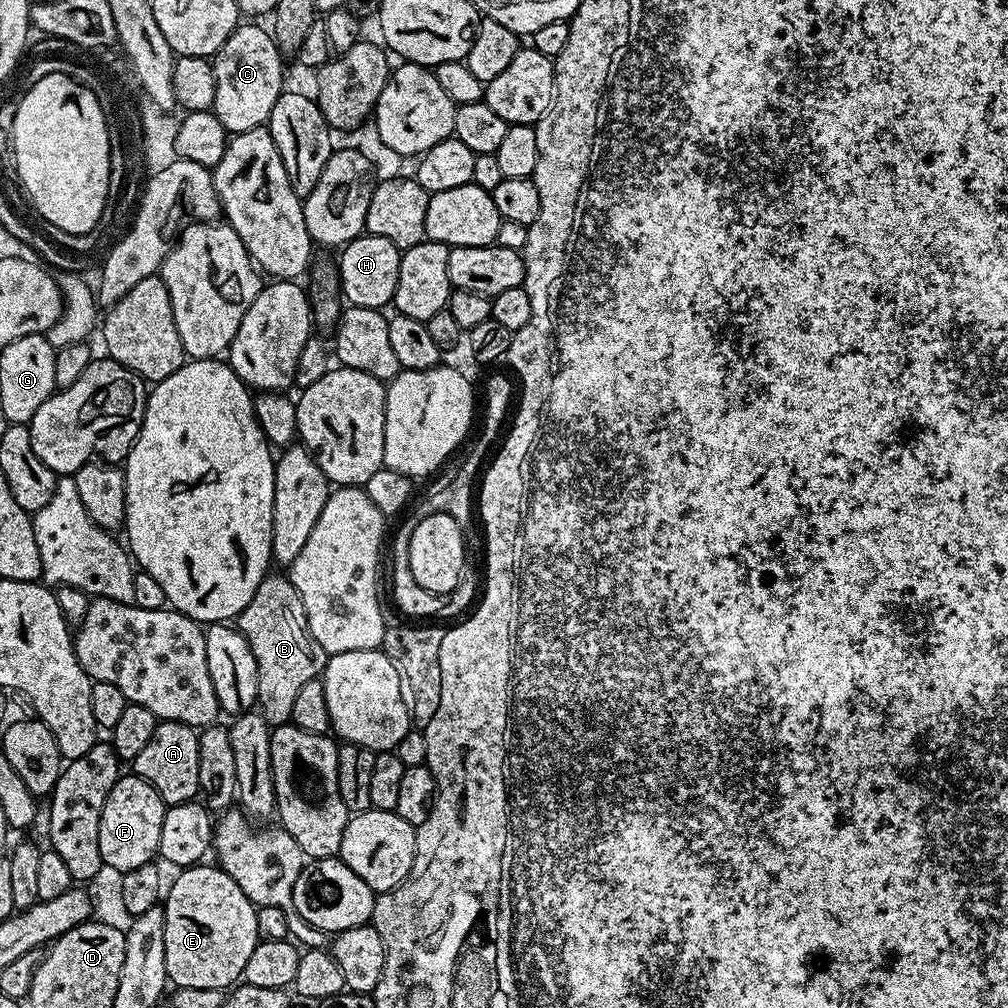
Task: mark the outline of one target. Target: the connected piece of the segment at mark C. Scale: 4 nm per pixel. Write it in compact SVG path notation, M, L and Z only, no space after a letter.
M241 23L226 38L226 42L216 51L212 60L212 69L216 79L216 97L212 103L211 111L215 112L218 122L222 122L224 129L229 134L254 130L255 128L265 127L274 110L274 102L278 102L281 92L285 91L284 84L284 60L285 57L276 44L276 38L267 27L259 28L259 23Z

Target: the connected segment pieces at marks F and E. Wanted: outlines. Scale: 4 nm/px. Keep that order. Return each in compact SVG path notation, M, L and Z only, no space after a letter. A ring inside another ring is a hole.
M135 774L121 775L102 806L98 826L98 850L109 869L112 867L116 874L123 874L157 859L165 807L164 799L150 782Z
M208 862L193 864L191 868L185 868L175 873L176 881L169 883L166 888L166 895L162 900L164 910L164 921L166 922L166 974L169 981L176 988L219 988L228 990L233 987L243 977L246 970L246 962L250 959L250 954L254 954L254 946L260 943L260 935L258 934L258 918L256 917L257 907L250 902L250 898L246 898L246 894L242 894L242 886L238 886L238 882L234 882L234 878L230 878L230 874L226 874L224 869L219 866L211 868Z

